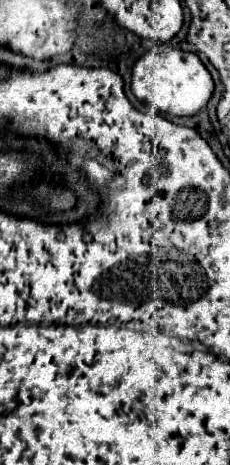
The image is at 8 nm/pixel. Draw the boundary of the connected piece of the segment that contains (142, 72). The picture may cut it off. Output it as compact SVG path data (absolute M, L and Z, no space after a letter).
M152 49L140 57L132 69L132 93L150 103L158 113L190 117L202 111L214 93L214 81L196 53L180 49Z

